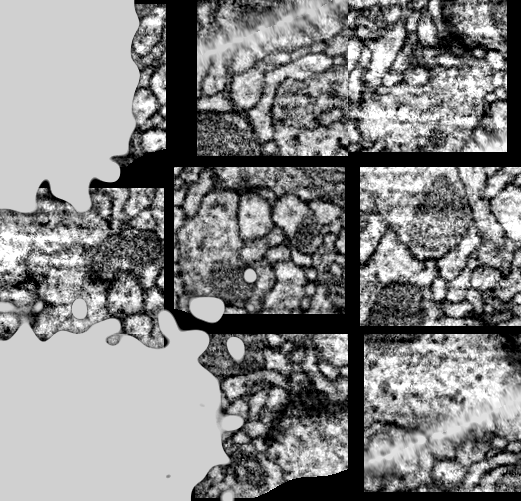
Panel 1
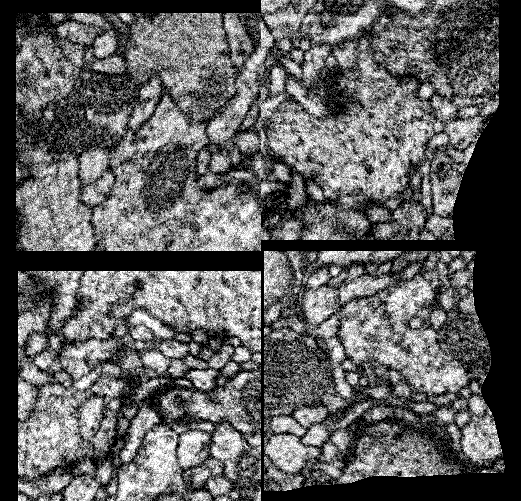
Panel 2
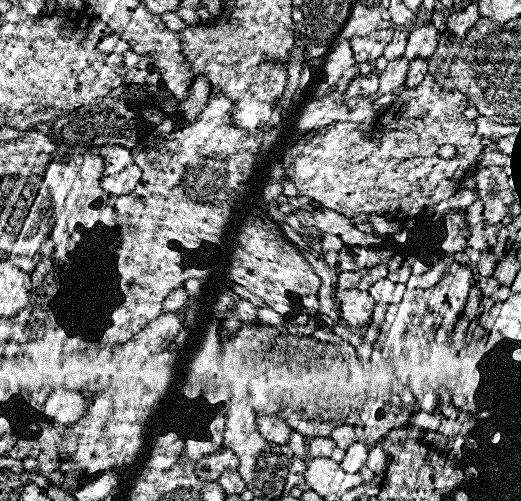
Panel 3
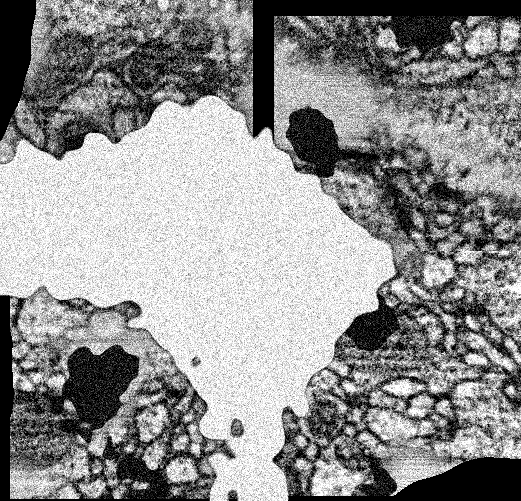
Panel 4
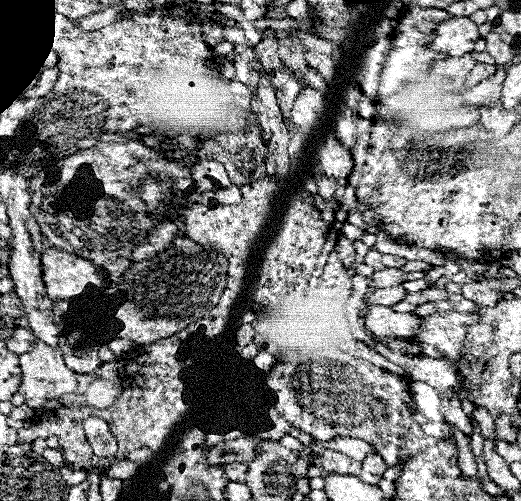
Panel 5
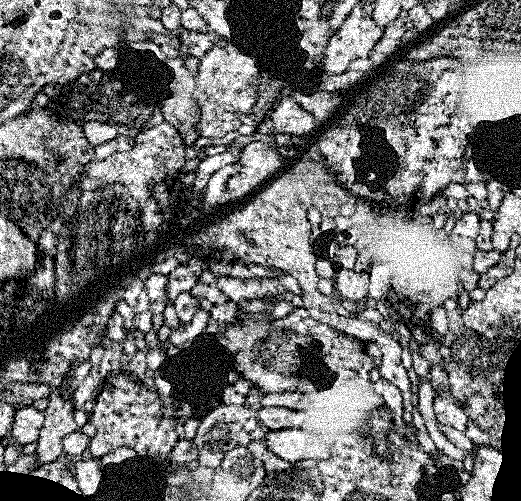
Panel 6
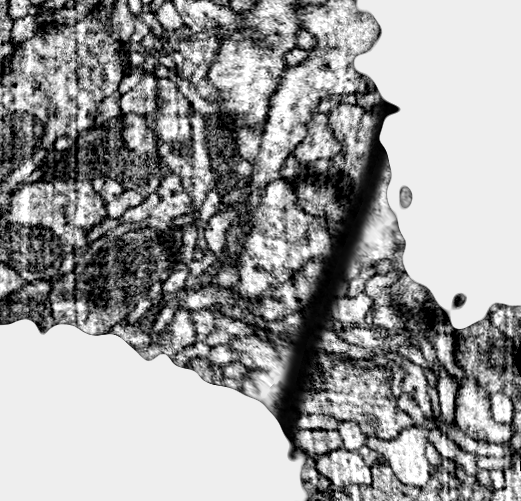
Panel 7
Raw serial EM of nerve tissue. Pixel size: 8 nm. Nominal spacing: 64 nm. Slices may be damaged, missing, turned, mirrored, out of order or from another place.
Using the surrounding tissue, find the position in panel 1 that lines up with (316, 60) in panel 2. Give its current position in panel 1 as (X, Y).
(398, 28)

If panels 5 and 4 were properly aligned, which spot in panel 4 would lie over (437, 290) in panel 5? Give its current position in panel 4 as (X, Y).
(478, 250)

